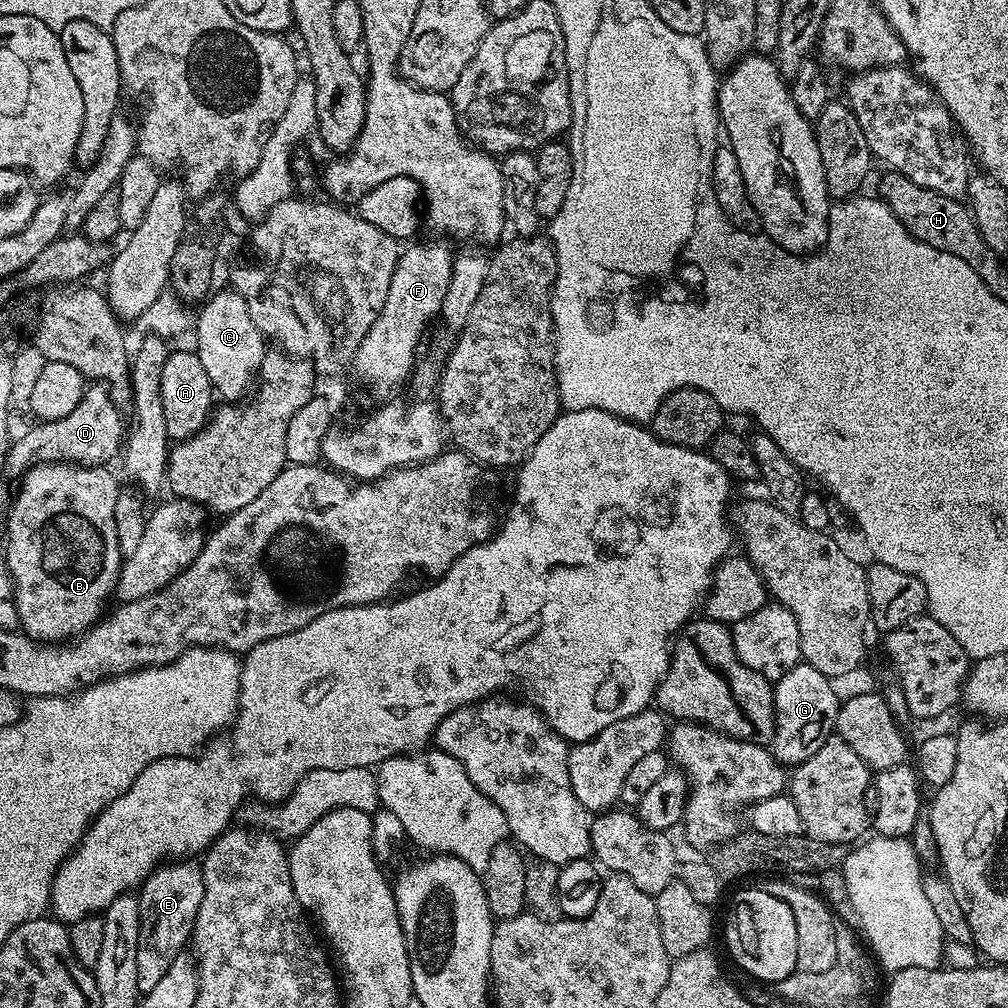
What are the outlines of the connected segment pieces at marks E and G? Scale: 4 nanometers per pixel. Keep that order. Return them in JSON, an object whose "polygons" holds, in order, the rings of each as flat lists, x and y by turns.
{"polygons":[[[188,858,157,866,140,885,138,899,141,924,136,948,136,971,138,988,142,994,154,990,159,979,170,970,174,959,183,955,191,941,198,910,202,906,203,893,204,869,199,863]],[[803,662,796,664,794,670,786,673,781,680,775,681,772,697,776,711,776,729,770,751,781,764,801,764,833,735,842,700,841,697,836,697,832,684,829,677]]]}

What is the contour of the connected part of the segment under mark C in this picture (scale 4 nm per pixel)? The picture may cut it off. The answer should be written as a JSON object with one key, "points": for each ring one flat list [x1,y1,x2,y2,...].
{"points":[[235,290,227,291,213,291,208,299,203,301,199,309,200,317,197,315,194,320,194,351,206,369,215,395,224,402,240,402,249,395,257,379,260,364,266,358,266,337,258,330,242,294]]}

